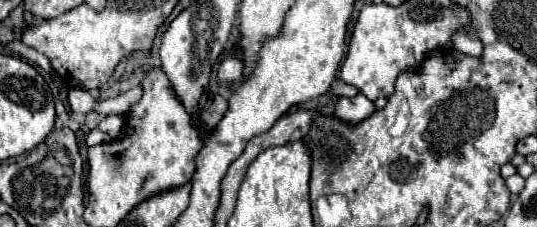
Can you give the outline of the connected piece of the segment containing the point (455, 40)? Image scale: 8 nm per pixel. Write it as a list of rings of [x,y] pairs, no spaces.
[[[467,31],[456,32],[452,37],[452,43],[454,49],[474,57],[481,56],[483,52],[481,41]]]

